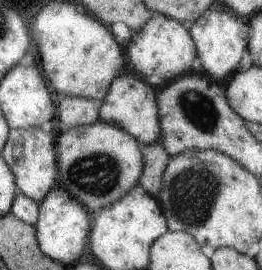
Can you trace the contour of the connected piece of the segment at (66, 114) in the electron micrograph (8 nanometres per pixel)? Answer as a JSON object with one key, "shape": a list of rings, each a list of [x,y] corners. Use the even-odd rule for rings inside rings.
{"shape":[[[65,96],[56,106],[56,118],[69,128],[95,124],[100,120],[101,101],[81,96]]]}

